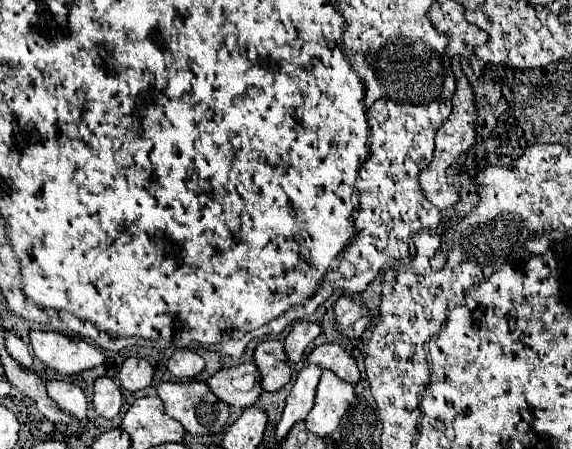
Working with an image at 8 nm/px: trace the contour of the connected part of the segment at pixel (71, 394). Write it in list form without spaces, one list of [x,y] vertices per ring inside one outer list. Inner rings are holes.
[[[47,381],[47,393],[63,411],[67,411],[79,419],[87,417],[87,407],[89,407],[87,397],[75,383]]]

